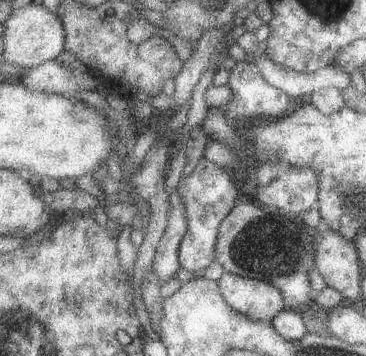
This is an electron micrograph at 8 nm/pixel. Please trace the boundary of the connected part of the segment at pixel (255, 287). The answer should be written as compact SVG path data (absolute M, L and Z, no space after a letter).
M223 271L216 284L224 302L249 319L270 321L284 308L281 294L267 282Z

